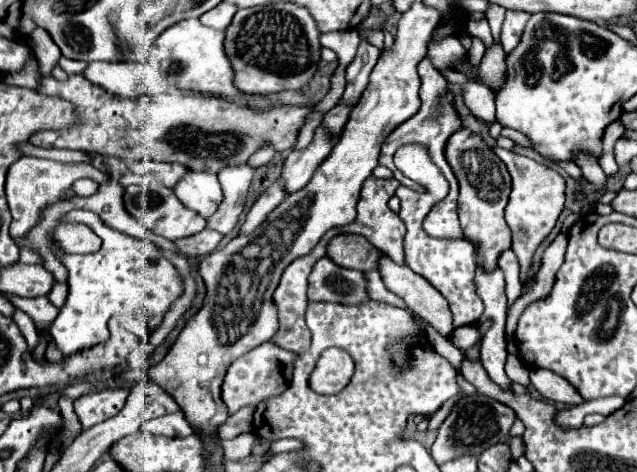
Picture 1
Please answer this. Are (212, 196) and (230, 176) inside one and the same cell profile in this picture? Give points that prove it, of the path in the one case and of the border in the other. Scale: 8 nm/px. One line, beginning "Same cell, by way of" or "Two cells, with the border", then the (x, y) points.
Two cells, with the border (206, 220), (209, 220), (219, 210), (219, 207), (221, 206), (221, 203), (224, 199), (224, 193), (220, 181), (218, 180), (218, 174)

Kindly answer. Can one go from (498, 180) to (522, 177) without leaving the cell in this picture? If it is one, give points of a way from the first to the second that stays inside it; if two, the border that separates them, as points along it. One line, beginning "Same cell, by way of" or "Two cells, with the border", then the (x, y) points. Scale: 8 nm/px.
Two cells, with the border (494, 149), (495, 153), (501, 158), (501, 161), (507, 166), (512, 179), (512, 191), (504, 212), (505, 221), (512, 233), (512, 248)

